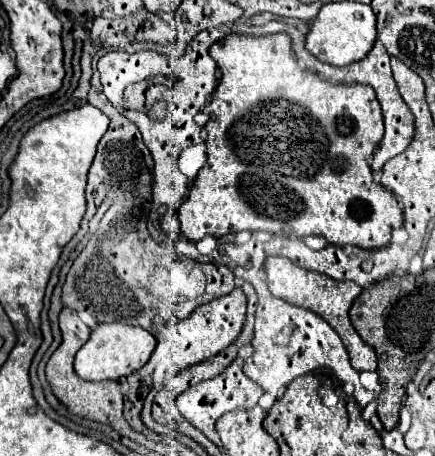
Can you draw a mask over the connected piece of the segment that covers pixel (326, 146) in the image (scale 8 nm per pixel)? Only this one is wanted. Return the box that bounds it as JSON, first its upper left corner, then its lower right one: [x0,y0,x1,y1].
[176,33,402,249]

